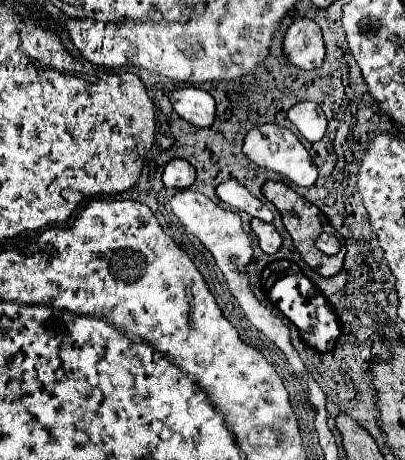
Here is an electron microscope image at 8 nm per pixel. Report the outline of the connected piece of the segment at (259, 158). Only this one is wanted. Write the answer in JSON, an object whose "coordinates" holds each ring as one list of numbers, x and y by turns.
{"coordinates":[[263,124,259,128,253,128,243,142,243,154,257,166,273,170,277,174,287,176,293,184,297,186,311,186,317,180,317,166,313,164,309,152,303,148,303,144,299,142,299,138,287,130,281,128,277,124]]}

